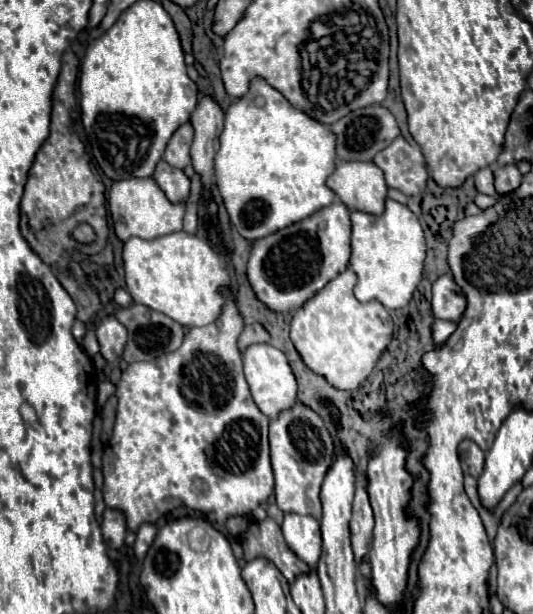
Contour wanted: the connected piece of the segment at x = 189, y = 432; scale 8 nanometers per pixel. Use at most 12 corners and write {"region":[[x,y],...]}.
{"region":[[221,317],[121,373],[103,499],[133,533],[273,493],[269,419]]}

